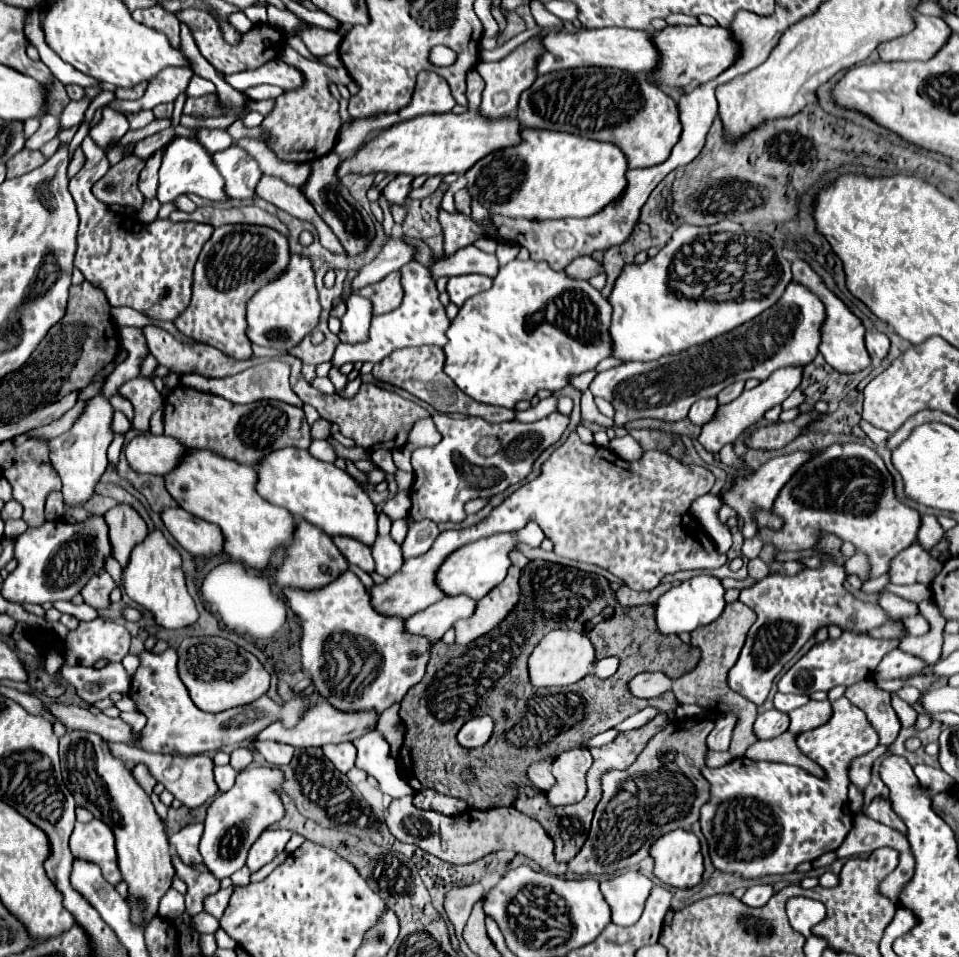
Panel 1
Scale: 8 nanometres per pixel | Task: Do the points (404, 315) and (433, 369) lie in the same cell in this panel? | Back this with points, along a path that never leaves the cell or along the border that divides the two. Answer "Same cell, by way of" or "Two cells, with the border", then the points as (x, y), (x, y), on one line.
Two cells, with the border (374, 365), (377, 362), (381, 362), (383, 358), (392, 354), (395, 350), (401, 348), (421, 346), (438, 346), (442, 348)

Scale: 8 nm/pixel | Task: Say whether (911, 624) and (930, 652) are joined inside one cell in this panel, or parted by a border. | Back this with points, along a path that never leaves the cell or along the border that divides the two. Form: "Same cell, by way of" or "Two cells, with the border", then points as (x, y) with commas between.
Two cells, with the border (905, 635), (919, 637), (927, 634), (930, 628), (929, 623), (927, 622), (927, 620), (925, 620), (925, 617), (920, 614)

